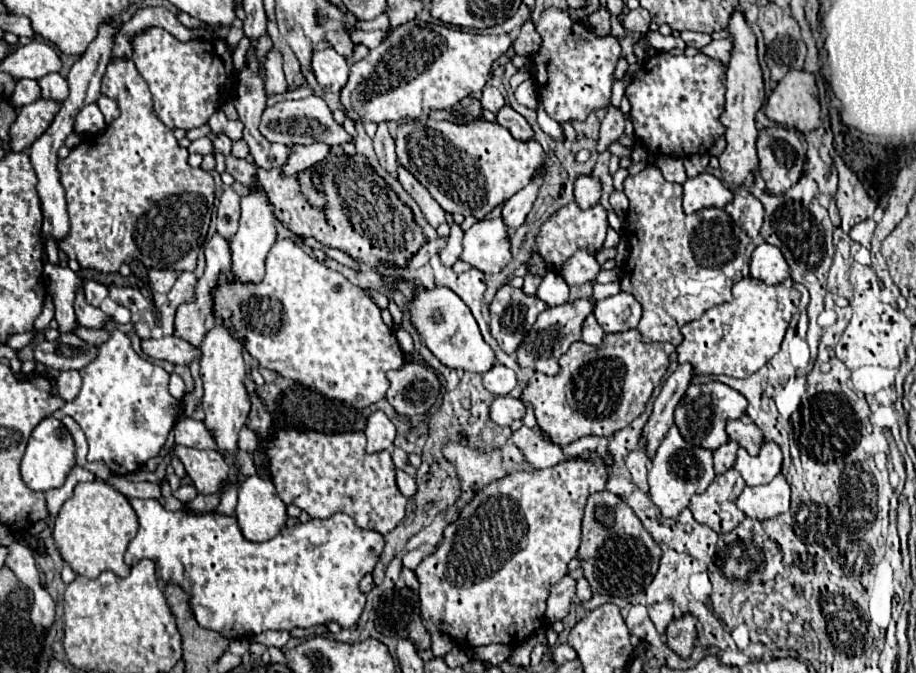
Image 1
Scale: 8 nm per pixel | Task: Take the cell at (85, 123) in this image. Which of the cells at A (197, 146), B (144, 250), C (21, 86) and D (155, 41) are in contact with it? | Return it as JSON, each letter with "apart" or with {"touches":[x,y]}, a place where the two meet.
{"A":"apart","B":{"touches":[101,132]},"C":"apart","D":"apart"}

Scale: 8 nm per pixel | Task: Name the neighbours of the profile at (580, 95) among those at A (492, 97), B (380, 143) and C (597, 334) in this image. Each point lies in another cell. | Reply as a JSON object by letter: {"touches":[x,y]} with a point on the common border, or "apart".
{"A":"apart","B":"apart","C":"apart"}

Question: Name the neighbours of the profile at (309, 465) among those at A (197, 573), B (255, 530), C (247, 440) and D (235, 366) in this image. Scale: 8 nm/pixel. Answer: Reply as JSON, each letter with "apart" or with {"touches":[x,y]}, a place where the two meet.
{"A":{"touches":[353,519]},"B":{"touches":[277,493]},"C":{"touches":[253,433]},"D":{"touches":[249,408]}}

